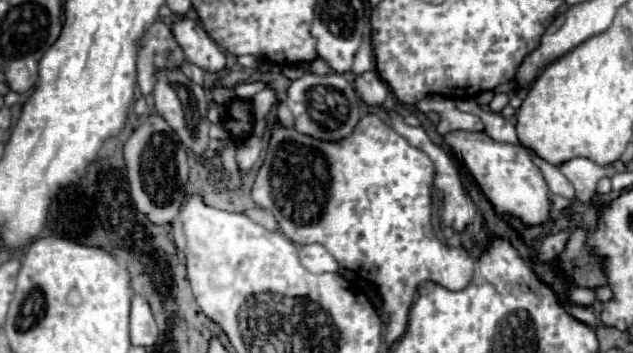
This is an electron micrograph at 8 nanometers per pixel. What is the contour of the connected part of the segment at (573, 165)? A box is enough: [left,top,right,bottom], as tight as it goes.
[559,158,617,202]

